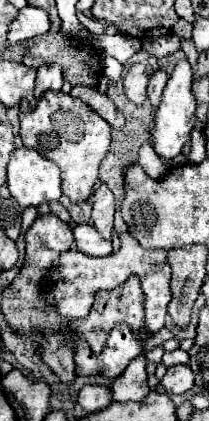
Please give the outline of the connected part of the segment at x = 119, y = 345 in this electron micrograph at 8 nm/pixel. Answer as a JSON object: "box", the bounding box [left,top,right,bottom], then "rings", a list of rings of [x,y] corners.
{"box":[75,325,143,379],"rings":[[[119,325],[111,331],[107,345],[101,355],[93,355],[89,345],[79,339],[75,345],[75,363],[79,375],[97,375],[103,373],[105,377],[113,379],[125,371],[131,359],[135,359],[143,351],[143,341],[129,331],[127,325]]]}

